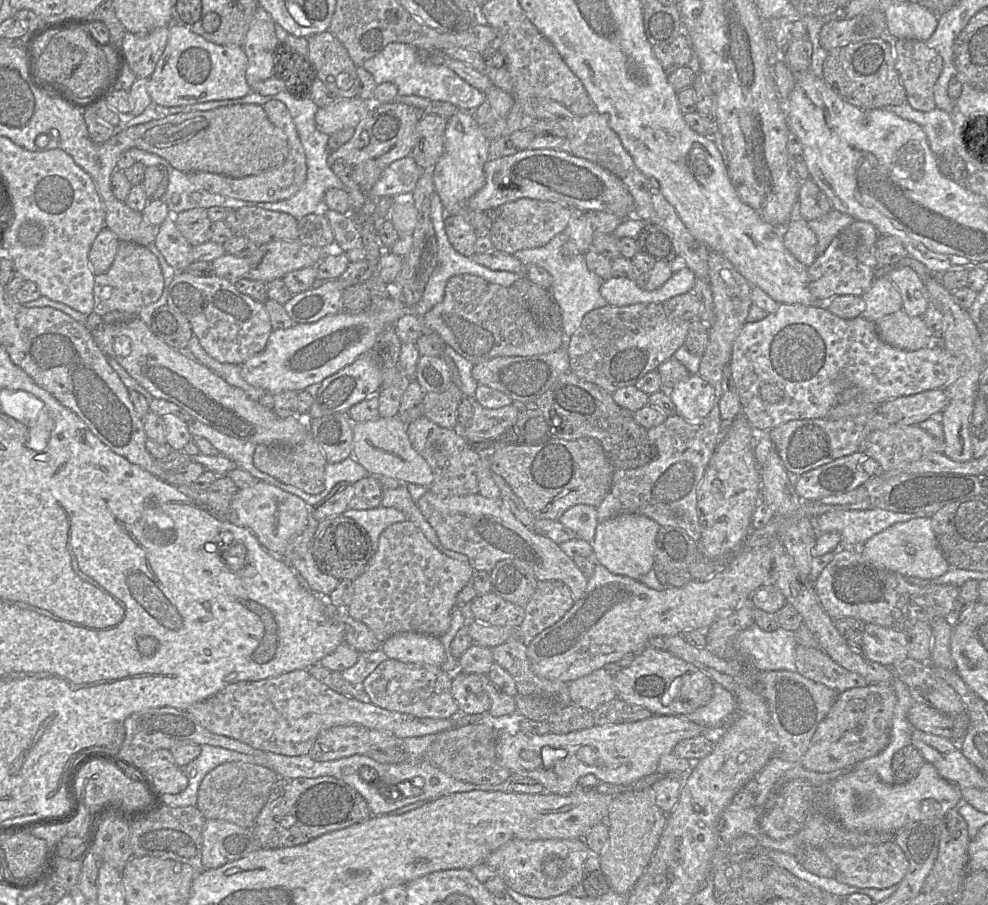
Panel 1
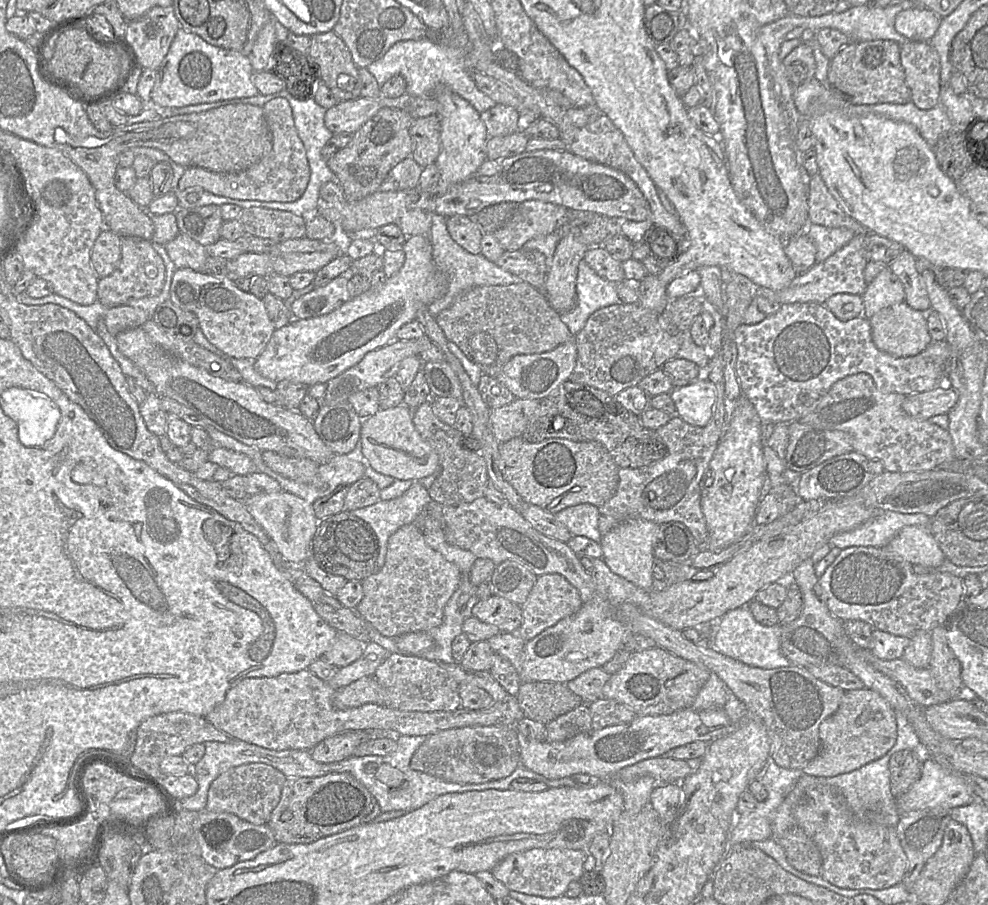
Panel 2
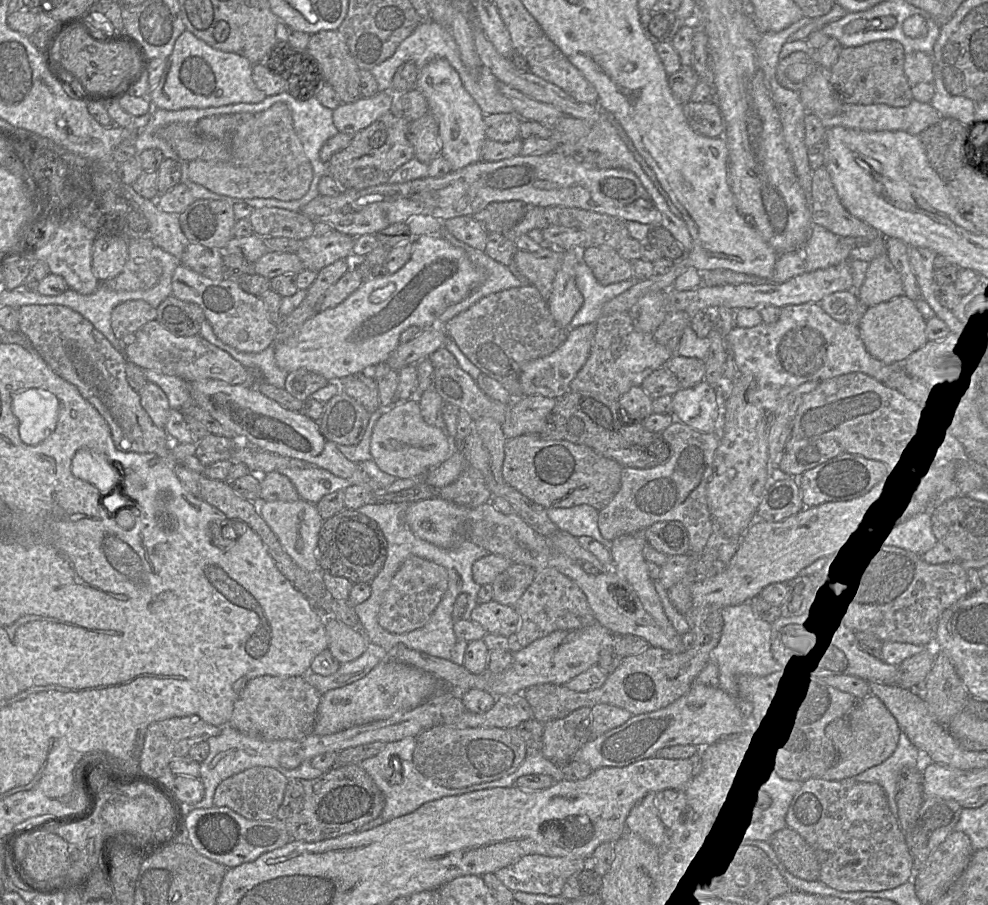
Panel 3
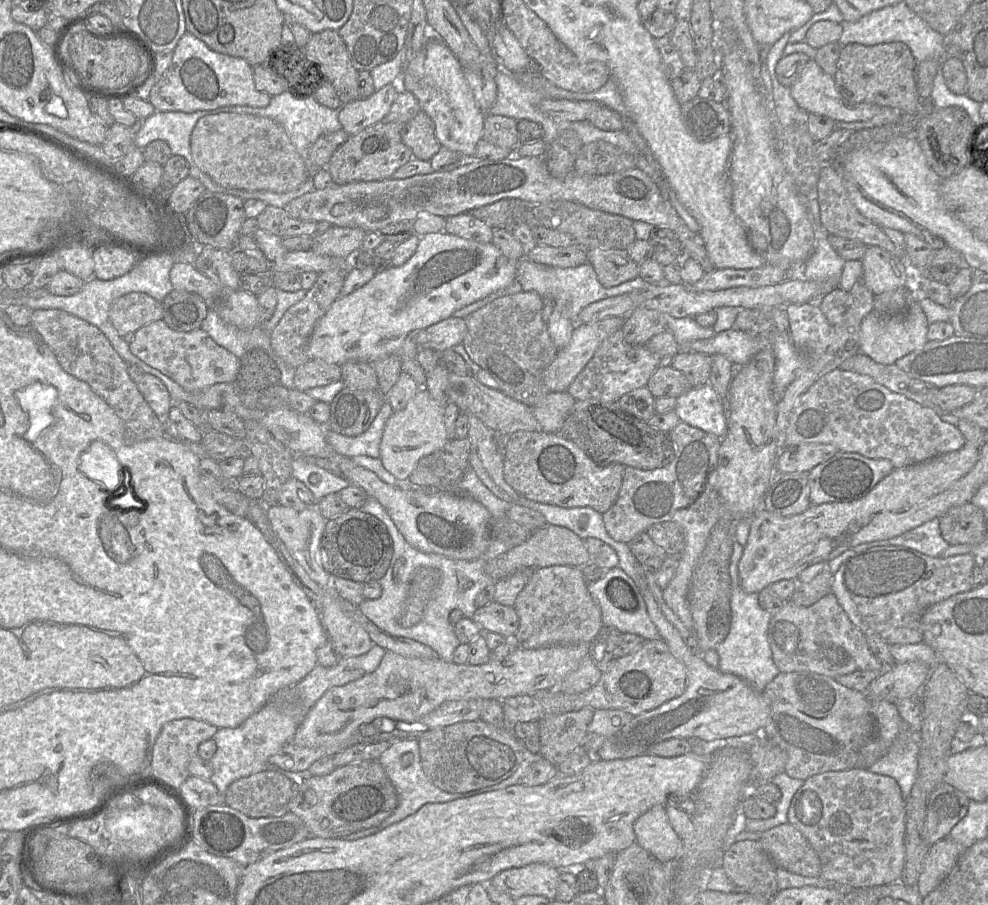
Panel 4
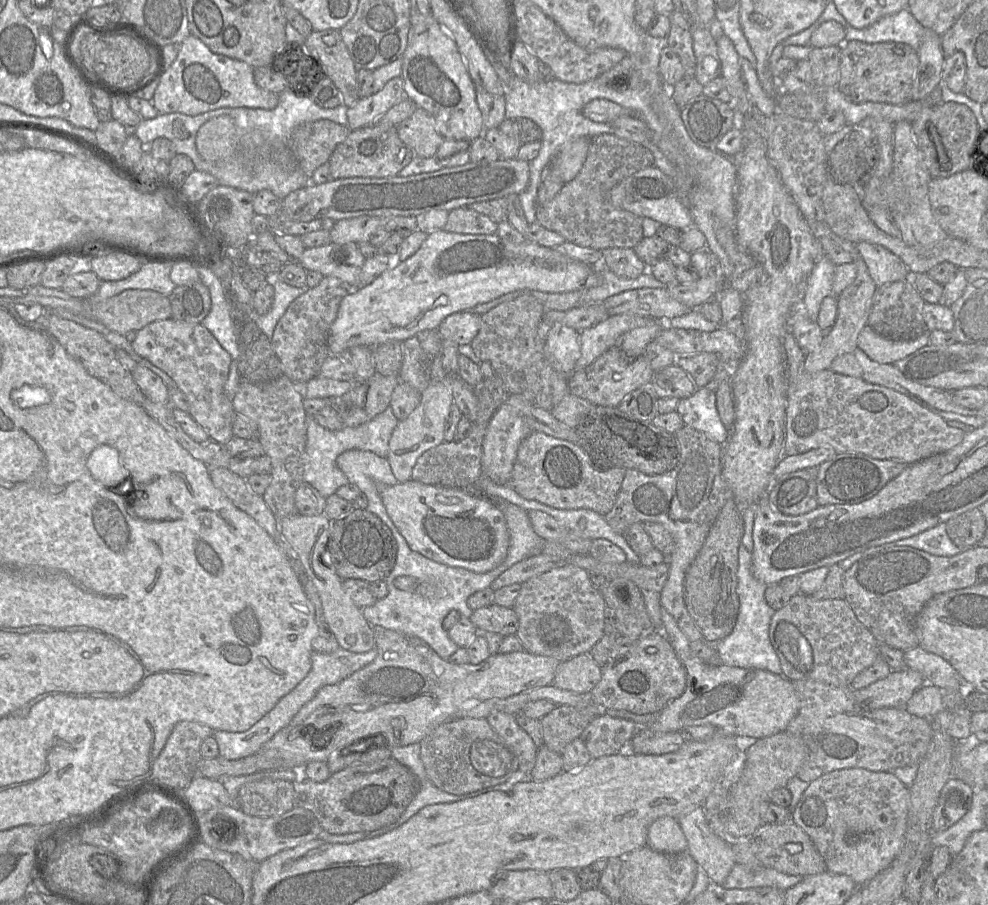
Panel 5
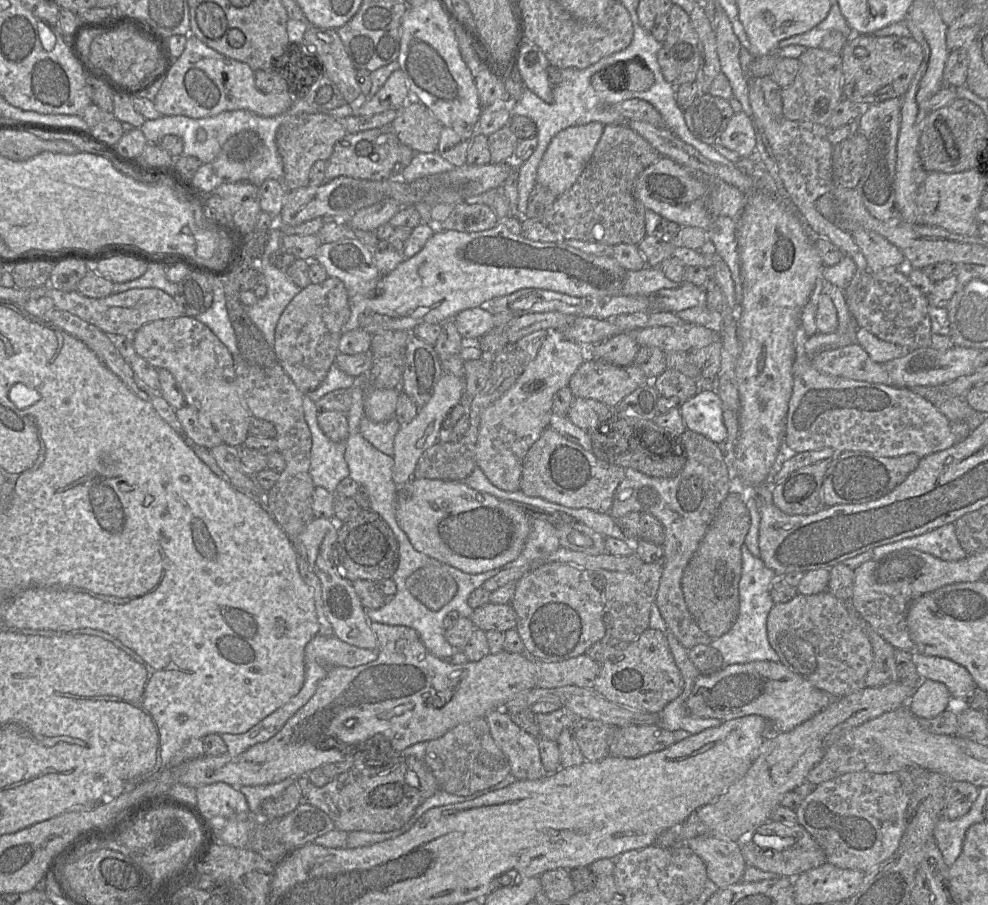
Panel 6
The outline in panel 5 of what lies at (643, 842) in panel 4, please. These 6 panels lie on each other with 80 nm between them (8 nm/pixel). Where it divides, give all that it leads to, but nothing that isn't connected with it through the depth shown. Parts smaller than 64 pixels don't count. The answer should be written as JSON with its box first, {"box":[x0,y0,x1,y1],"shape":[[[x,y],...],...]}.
{"box":[646,816,687,854],"shape":[[[665,816],[649,826],[646,846],[658,852],[675,854],[687,851],[687,840],[678,821]]]}

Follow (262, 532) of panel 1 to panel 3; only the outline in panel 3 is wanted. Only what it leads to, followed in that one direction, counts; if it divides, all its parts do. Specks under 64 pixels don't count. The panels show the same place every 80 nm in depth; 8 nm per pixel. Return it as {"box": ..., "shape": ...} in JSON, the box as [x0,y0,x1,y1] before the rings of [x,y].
{"box":[253,499,324,577],"shape":[[[302,499],[292,502],[284,501],[253,501],[259,513],[270,529],[275,533],[285,552],[293,561],[311,573],[320,577],[323,570],[316,559],[319,532],[324,519],[320,516],[316,505]]]}

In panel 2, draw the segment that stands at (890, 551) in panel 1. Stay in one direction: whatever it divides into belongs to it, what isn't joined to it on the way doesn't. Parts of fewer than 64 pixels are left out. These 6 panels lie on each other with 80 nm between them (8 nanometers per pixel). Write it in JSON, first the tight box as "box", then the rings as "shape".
{"box":[886,526,946,569],"shape":[[[923,526],[904,527],[886,547],[912,565],[937,569],[946,559],[931,529]]]}

